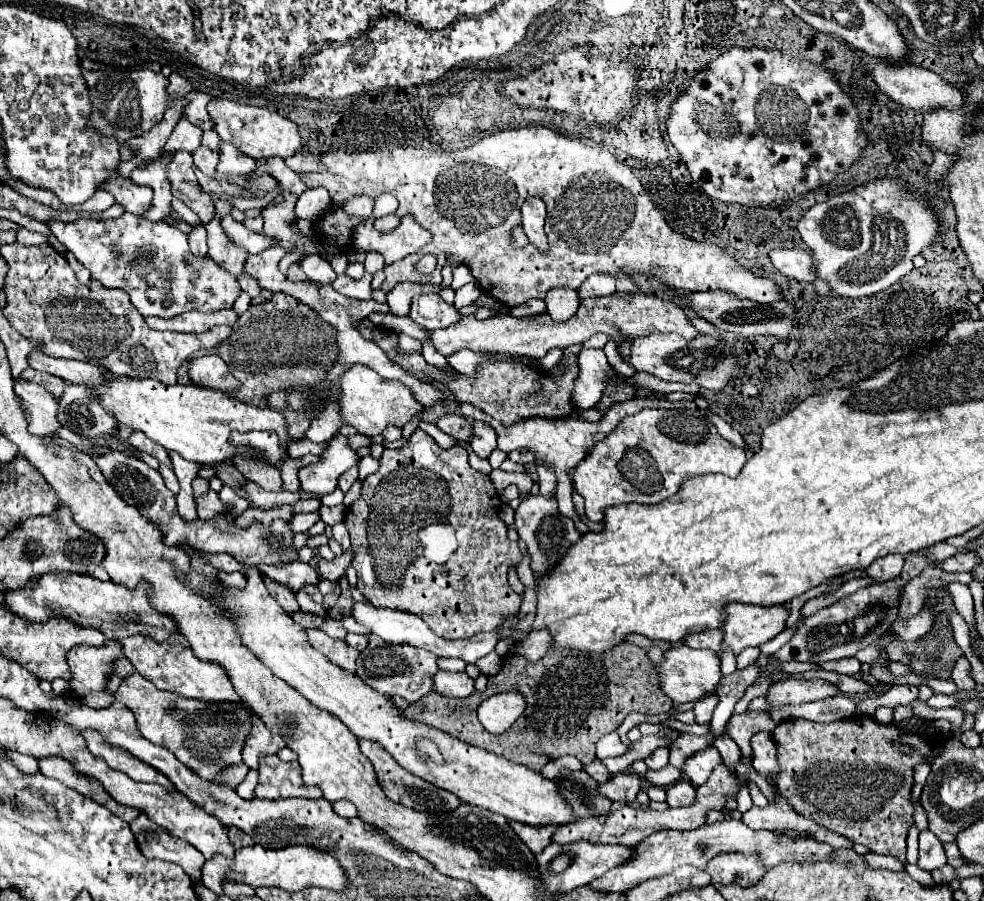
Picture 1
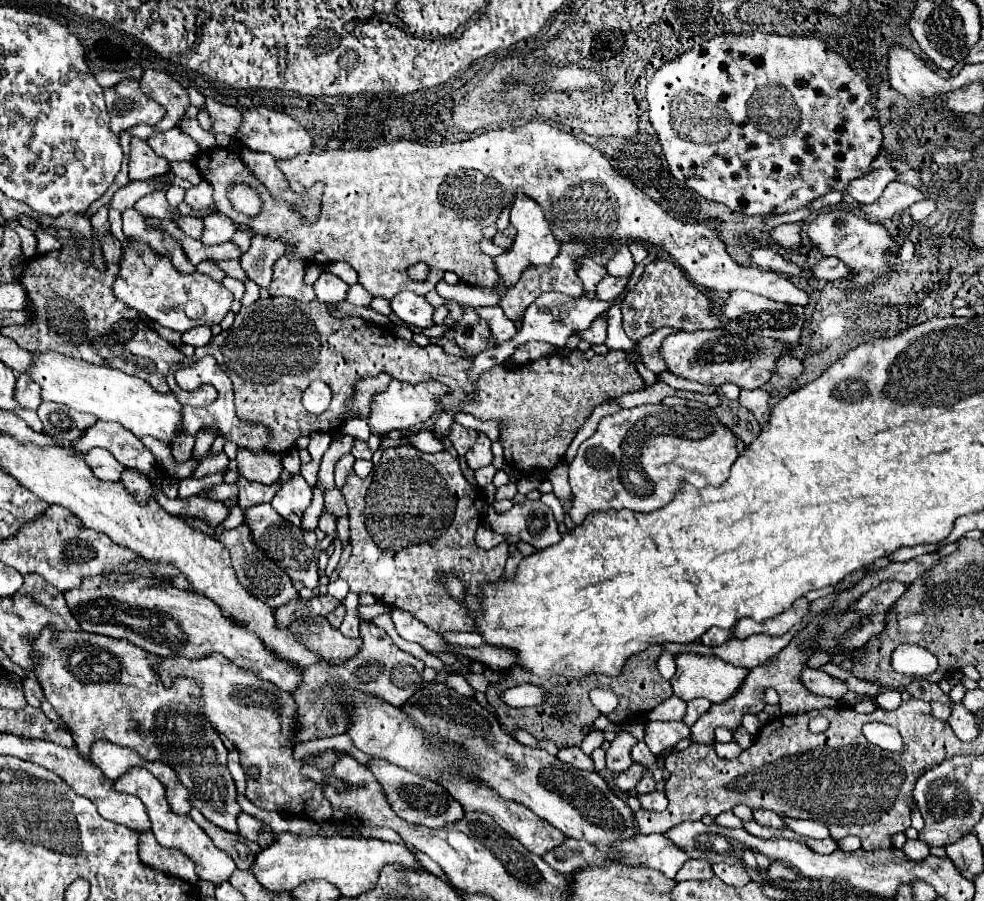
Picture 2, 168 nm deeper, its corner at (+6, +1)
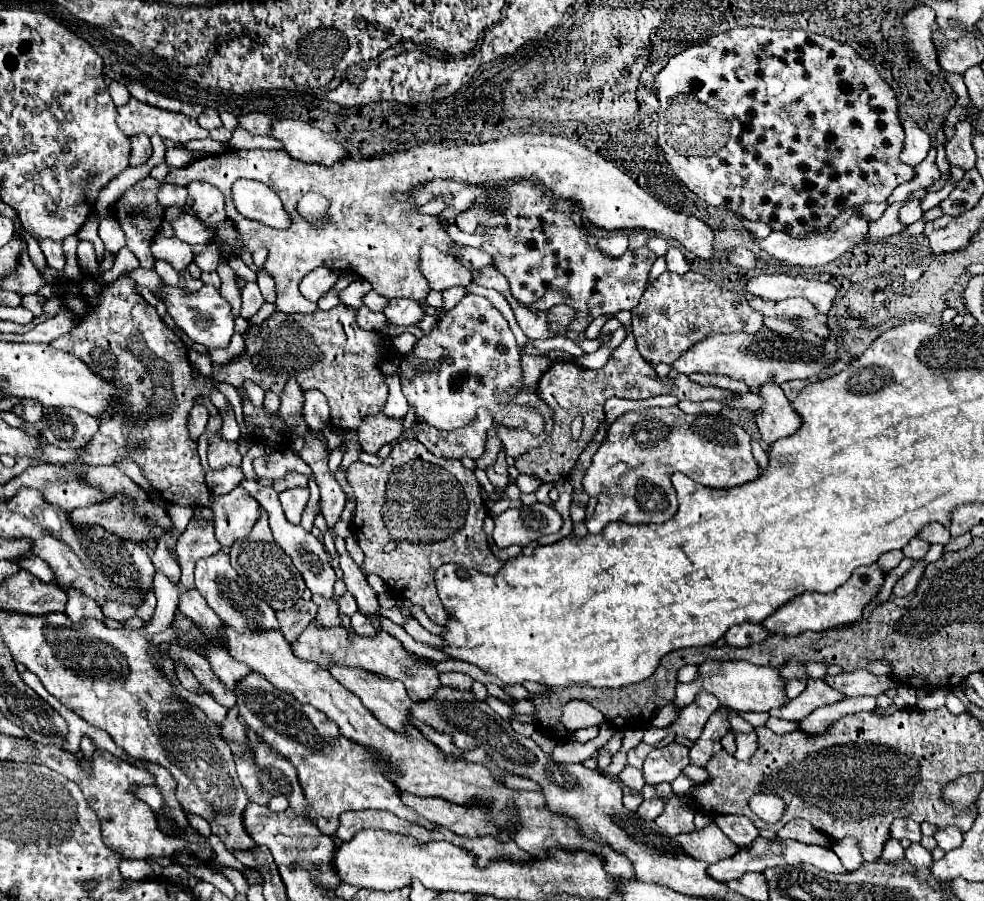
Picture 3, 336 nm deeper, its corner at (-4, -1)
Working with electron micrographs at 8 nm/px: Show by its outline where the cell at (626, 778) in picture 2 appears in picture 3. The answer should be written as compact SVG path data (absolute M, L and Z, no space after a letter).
M671 743L647 755L645 765L643 765L645 781L649 785L659 785L663 781L671 783L675 777L683 773L687 765L689 765L689 749L679 743Z

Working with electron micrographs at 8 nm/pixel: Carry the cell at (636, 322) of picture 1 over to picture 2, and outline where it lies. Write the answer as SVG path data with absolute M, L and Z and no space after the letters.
M597 317L597 321L593 321L593 325L589 325L585 331L577 331L577 337L597 345L597 343L605 343L607 341L607 317Z

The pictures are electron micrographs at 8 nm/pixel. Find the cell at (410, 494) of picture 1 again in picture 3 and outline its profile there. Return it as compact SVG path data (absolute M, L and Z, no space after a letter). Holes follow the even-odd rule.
M403 439L393 445L389 457L381 465L373 467L357 461L347 469L347 477L357 497L357 511L351 529L355 529L355 539L365 553L363 573L379 575L395 599L407 599L421 605L435 623L443 625L447 621L447 613L433 583L437 567L443 563L455 563L463 567L459 572L461 577L467 575L465 569L477 569L479 573L495 575L503 567L503 561L499 561L487 547L487 537L483 531L483 519L487 517L487 511L481 499L477 477L461 463L431 455L417 439ZM389 541L397 543L397 549L391 553L383 551Z

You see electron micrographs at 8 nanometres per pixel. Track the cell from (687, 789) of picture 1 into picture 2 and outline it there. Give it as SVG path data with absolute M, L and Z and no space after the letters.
M663 789L639 795L639 801L641 801L641 807L649 809L649 811L665 811L667 809L667 795Z

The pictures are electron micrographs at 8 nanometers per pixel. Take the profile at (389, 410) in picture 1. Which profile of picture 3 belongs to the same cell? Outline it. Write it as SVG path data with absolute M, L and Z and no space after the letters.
M467 293L453 309L449 309L445 315L441 315L437 319L437 323L433 325L433 329L429 333L425 333L413 347L413 359L411 357L403 357L401 361L401 369L403 369L403 393L409 401L409 405L413 405L417 409L417 421L423 419L425 423L431 423L437 429L459 429L469 425L475 419L475 413L479 407L491 411L493 419L505 427L513 427L513 429L527 429L533 437L539 437L543 433L543 417L539 415L537 409L531 407L523 407L513 403L509 397L505 397L507 401L501 403L495 395L515 395L517 391L521 391L525 387L523 379L521 379L521 351L519 345L515 343L515 335L509 329L507 319L501 315L499 309L495 309L491 305L489 299Z

